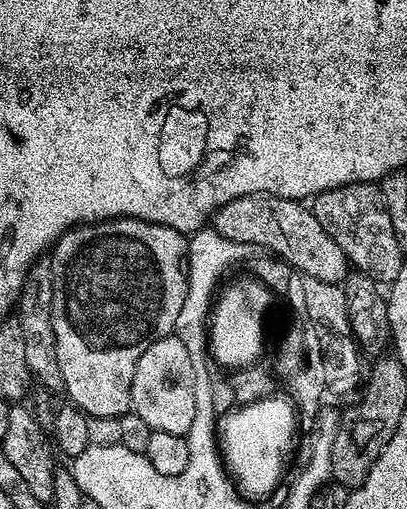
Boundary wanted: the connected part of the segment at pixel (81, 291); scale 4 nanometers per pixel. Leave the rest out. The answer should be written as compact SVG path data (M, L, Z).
M121 217L113 221L97 221L94 225L76 225L55 242L49 253L53 273L53 334L56 335L57 363L63 376L63 389L68 393L70 404L76 405L88 417L120 417L131 409L131 388L133 375L137 371L137 359L145 355L147 348L162 337L168 336L181 315L189 278L185 272L188 238L173 227L165 227L148 221L134 221L131 217Z

